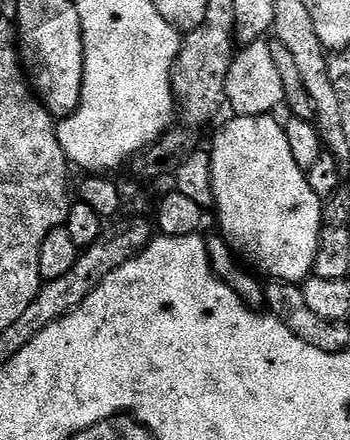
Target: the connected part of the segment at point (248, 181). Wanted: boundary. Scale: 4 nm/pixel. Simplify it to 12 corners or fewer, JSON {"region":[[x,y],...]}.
{"region":[[270,115],[214,139],[214,207],[274,281],[310,278],[324,201]]}

